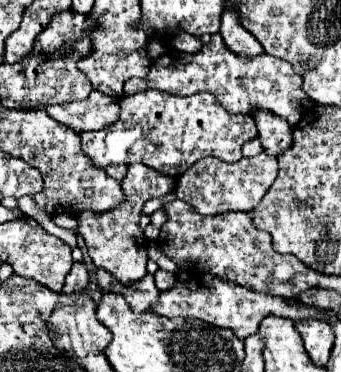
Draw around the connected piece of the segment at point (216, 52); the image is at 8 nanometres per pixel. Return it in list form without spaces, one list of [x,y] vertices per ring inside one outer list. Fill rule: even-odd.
[[[213,34],[211,42],[205,44],[199,52],[187,54],[179,50],[169,50],[163,56],[159,56],[145,78],[131,78],[125,82],[125,94],[143,92],[149,88],[177,94],[177,96],[191,96],[201,90],[207,90],[217,96],[217,100],[227,108],[229,112],[247,112],[255,108],[271,110],[273,114],[285,118],[291,126],[295,126],[305,112],[315,108],[315,102],[307,98],[307,94],[301,88],[301,76],[293,72],[291,64],[285,64],[285,60],[279,60],[275,56],[263,54],[257,58],[243,58],[223,44],[221,34]]]

